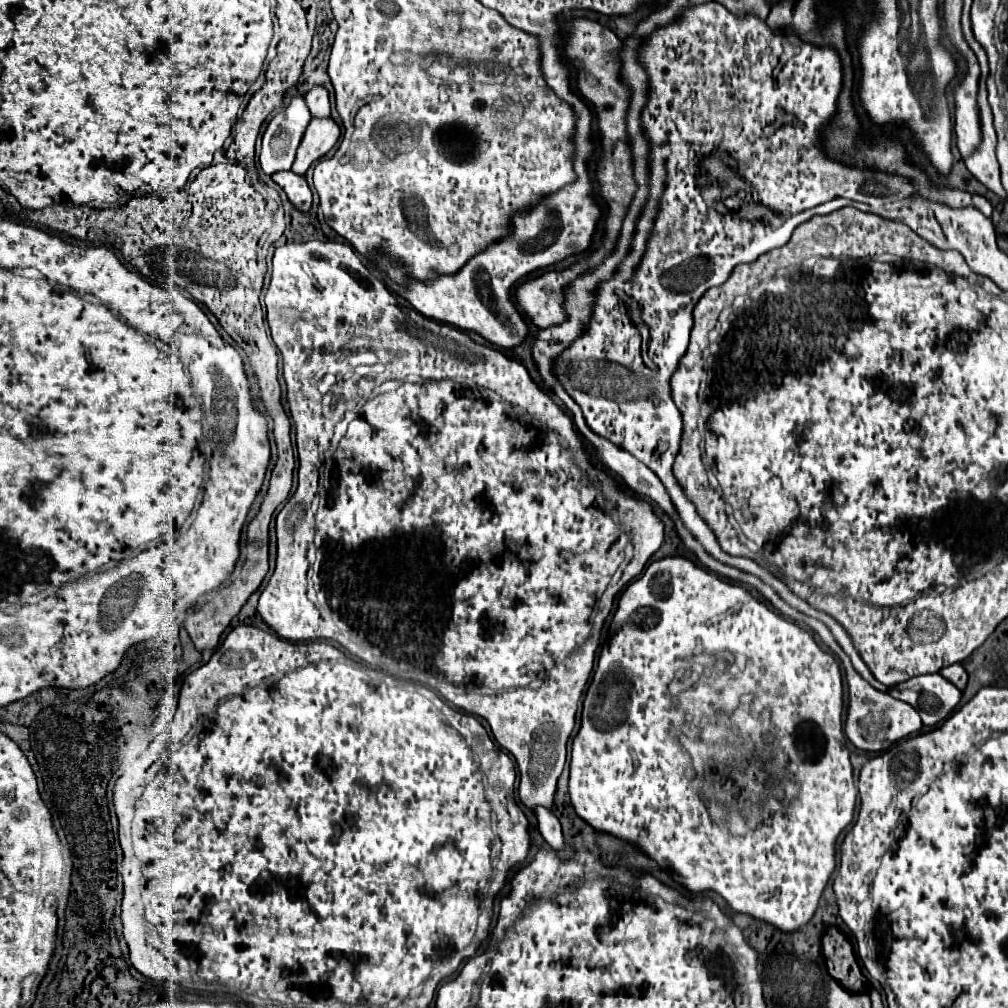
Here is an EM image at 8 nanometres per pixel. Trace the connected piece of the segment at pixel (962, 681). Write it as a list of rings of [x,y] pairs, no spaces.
[[[956,663],[956,665],[948,665],[948,667],[940,669],[940,675],[942,675],[942,677],[946,677],[948,681],[952,681],[960,691],[964,691],[964,689],[966,689],[968,673],[966,673],[966,669],[964,669],[960,663]]]

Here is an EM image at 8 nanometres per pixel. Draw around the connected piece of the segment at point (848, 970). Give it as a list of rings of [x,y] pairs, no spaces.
[[[830,927],[822,937],[822,955],[826,957],[828,973],[850,993],[868,993],[870,981],[862,975],[850,941],[836,929]]]

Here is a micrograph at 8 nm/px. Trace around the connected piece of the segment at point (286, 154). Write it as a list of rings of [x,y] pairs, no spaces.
[[[294,97],[292,103],[276,113],[276,117],[268,123],[260,151],[260,167],[268,177],[292,167],[296,149],[310,119],[312,117],[304,105],[304,97]]]

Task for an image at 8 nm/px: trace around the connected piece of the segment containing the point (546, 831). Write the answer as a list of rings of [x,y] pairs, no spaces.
[[[536,809],[536,817],[538,817],[538,829],[540,829],[542,837],[546,839],[546,843],[554,851],[562,851],[564,849],[564,837],[562,837],[558,817],[548,809]]]

